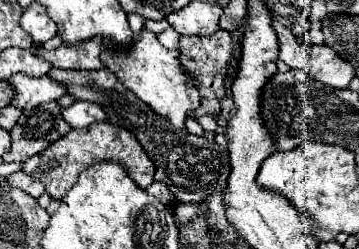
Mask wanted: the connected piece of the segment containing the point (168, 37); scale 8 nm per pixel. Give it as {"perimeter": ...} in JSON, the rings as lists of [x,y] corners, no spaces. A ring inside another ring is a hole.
{"perimeter":[[[169,28],[157,35],[159,42],[167,49],[178,49],[180,35],[172,28]]]}

